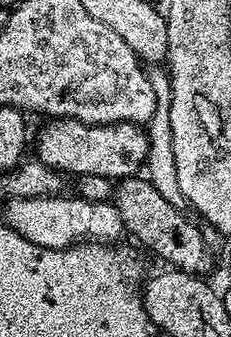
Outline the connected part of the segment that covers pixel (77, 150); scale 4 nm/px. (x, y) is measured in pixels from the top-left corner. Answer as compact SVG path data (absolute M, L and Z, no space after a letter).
M56 117L45 123L47 125L38 133L38 142L35 145L33 142L33 152L34 149L38 152L35 153L37 160L63 175L104 175L111 179L133 177L150 157L150 138L140 125L127 121L115 125L89 125L71 117Z

